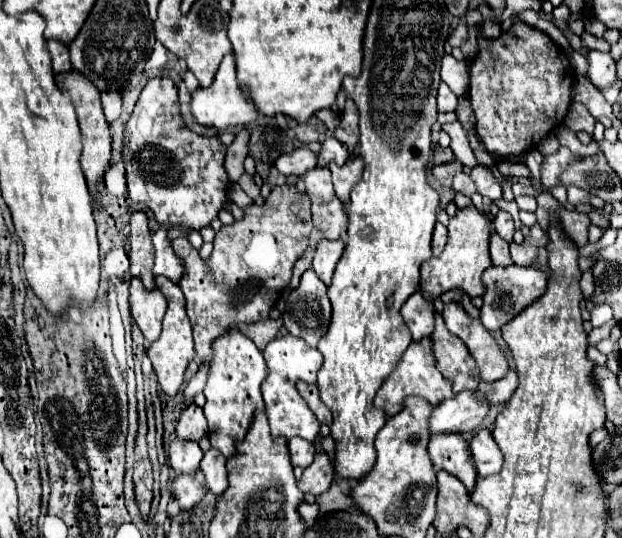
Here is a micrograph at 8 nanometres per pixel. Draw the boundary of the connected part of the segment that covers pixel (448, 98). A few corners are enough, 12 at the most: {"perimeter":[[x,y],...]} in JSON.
{"perimeter":[[443,82],[437,94],[439,112],[455,112],[457,96]]}

